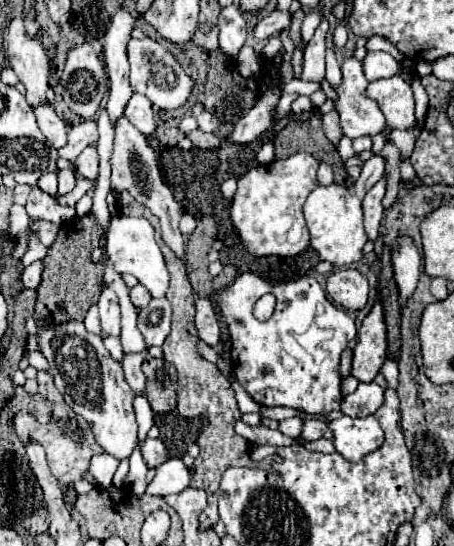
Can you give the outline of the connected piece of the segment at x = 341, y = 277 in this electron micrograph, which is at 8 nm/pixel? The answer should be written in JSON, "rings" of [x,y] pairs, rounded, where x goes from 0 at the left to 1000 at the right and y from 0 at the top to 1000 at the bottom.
{"rings":[[[742,493],[720,507],[720,537],[764,570],[791,570],[808,555],[813,518],[786,493]]]}

